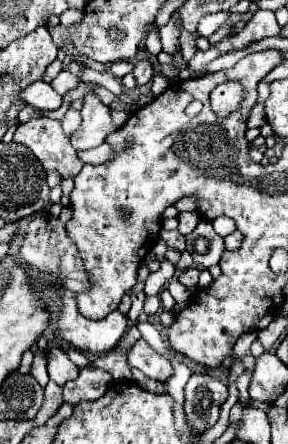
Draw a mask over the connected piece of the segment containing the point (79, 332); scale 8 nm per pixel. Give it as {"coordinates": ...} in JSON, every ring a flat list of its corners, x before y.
{"coordinates":[[47,287,47,289,51,293,57,293,59,299,61,299,61,311,59,311,59,319,57,319,57,335,63,341,67,341,71,347,75,347,79,351,93,353,93,355,103,355,103,353,107,353,107,351,117,347,119,339,123,337,123,333,127,329,127,319,125,319,125,315,121,311,116,309,101,321,89,321,77,311,77,303,75,303,71,291,65,291,61,287]]}

